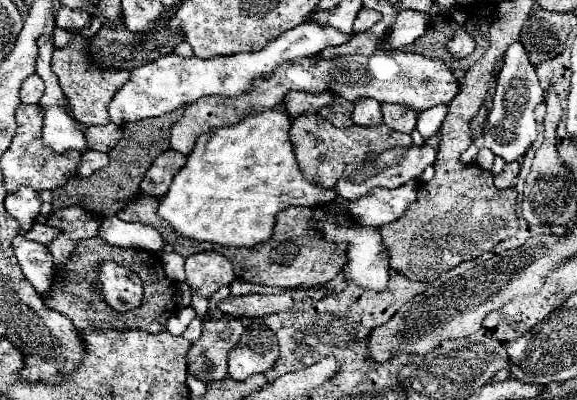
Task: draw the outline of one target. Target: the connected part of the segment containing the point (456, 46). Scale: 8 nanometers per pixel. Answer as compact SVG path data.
M457 30L455 36L447 42L447 48L453 56L457 58L463 58L463 56L469 56L475 48L475 40L465 32L465 30Z

